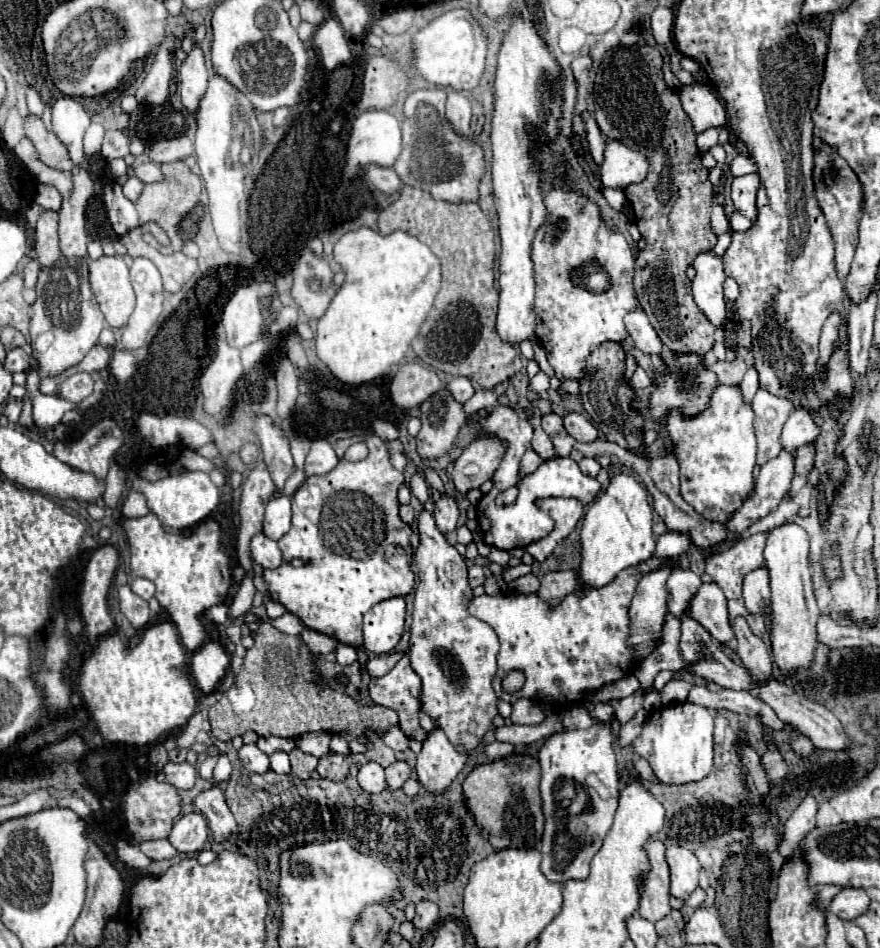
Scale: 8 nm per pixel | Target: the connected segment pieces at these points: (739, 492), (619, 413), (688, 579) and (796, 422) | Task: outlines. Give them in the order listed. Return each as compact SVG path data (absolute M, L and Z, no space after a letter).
M735 384L717 386L709 408L695 416L683 418L673 412L667 430L675 442L675 458L681 466L681 494L705 520L727 524L753 490L753 466L757 442L753 434L753 408L743 400L741 388Z
M609 342L597 346L589 354L585 376L579 380L579 398L585 412L603 430L609 442L615 442L621 448L635 452L637 448L643 446L643 418L629 406L633 390L627 386L623 372L625 372L625 350L621 348L621 344Z
M675 568L667 580L669 614L673 614L675 618L685 616L689 612L689 600L695 596L699 586L701 586L701 578L695 572Z
M797 408L793 416L785 422L783 434L781 434L781 446L785 450L795 450L807 442L813 442L821 434L821 428L813 420L813 412L805 408Z

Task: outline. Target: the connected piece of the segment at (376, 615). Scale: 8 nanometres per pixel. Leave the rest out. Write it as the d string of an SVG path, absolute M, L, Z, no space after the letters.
M401 596L375 604L363 618L365 650L389 654L405 630L405 600Z

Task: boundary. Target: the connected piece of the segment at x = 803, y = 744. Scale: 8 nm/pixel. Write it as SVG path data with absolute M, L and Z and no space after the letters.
M795 736L793 738L793 742L791 742L791 746L793 746L793 750L797 752L797 754L801 754L801 756L809 756L809 754L813 754L813 744L811 744L811 740L809 738L805 738L805 736Z

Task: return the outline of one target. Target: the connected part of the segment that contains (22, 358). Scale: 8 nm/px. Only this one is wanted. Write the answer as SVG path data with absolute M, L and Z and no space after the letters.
M23 348L11 350L11 352L7 354L7 358L5 358L5 368L7 368L11 374L15 374L15 372L25 372L31 364L35 364L33 356L31 356L27 350L23 350Z

